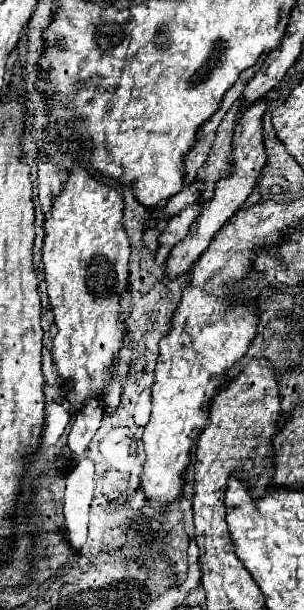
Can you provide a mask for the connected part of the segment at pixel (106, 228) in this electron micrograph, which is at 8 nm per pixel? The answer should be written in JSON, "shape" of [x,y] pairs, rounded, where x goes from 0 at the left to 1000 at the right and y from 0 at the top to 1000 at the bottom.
{"shape":[[[247,272],[141,367],[148,462],[194,541],[168,580],[194,620],[214,633],[234,630],[234,639],[214,639],[214,656],[247,672],[306,652],[332,656],[352,675],[385,672],[424,613],[438,574],[424,548],[398,541],[391,492],[424,469],[431,410],[398,361],[398,318]]]}

